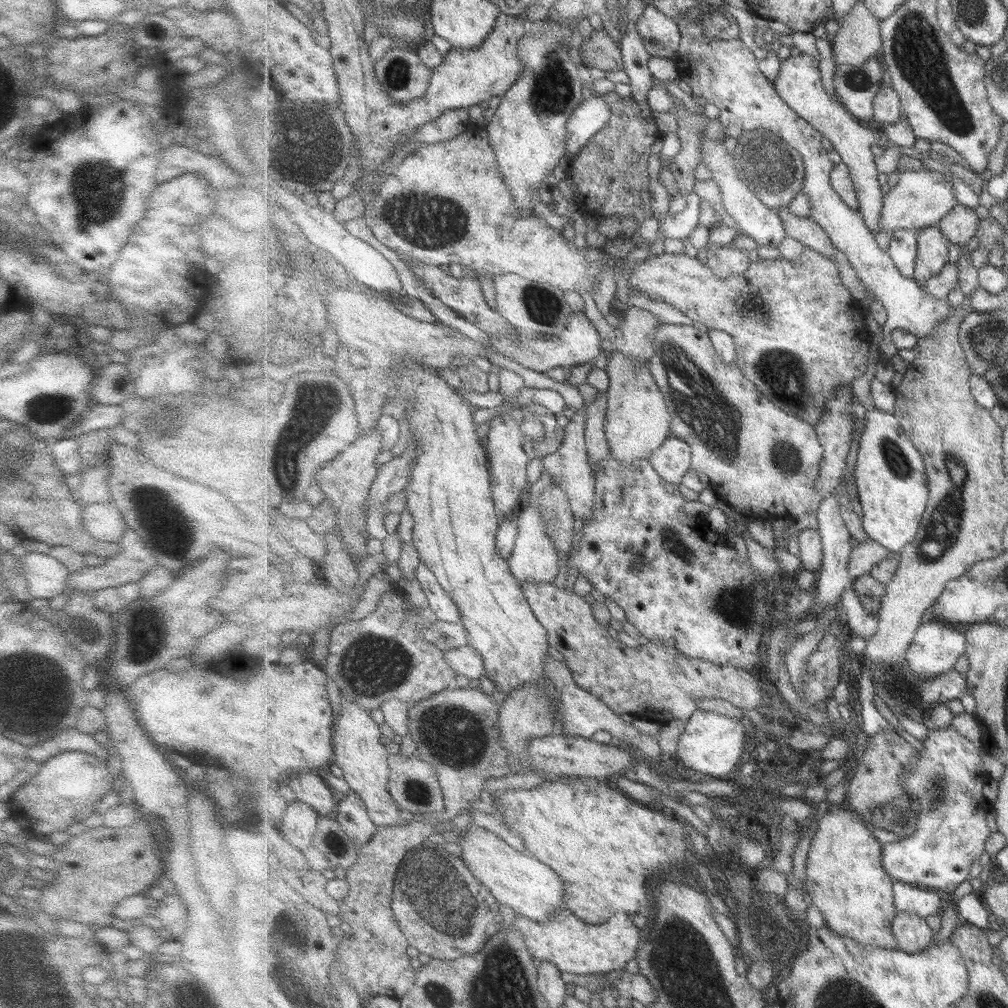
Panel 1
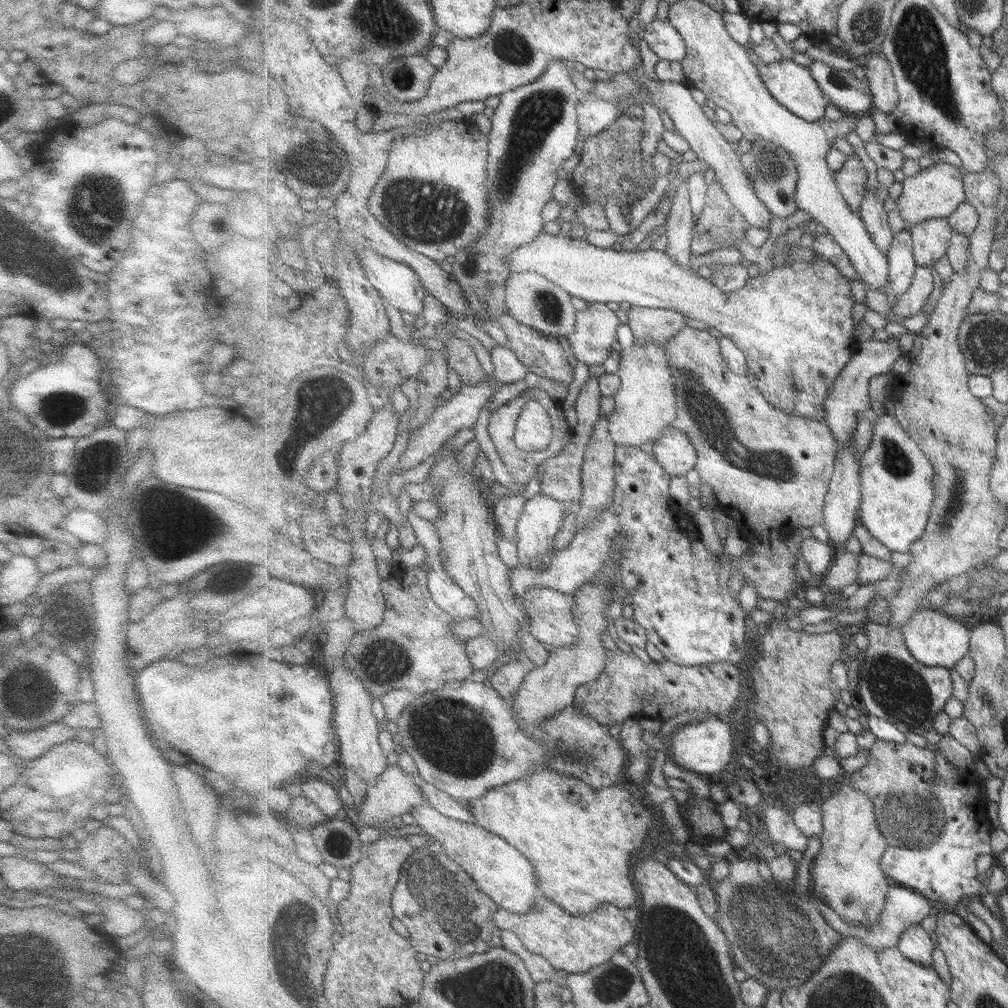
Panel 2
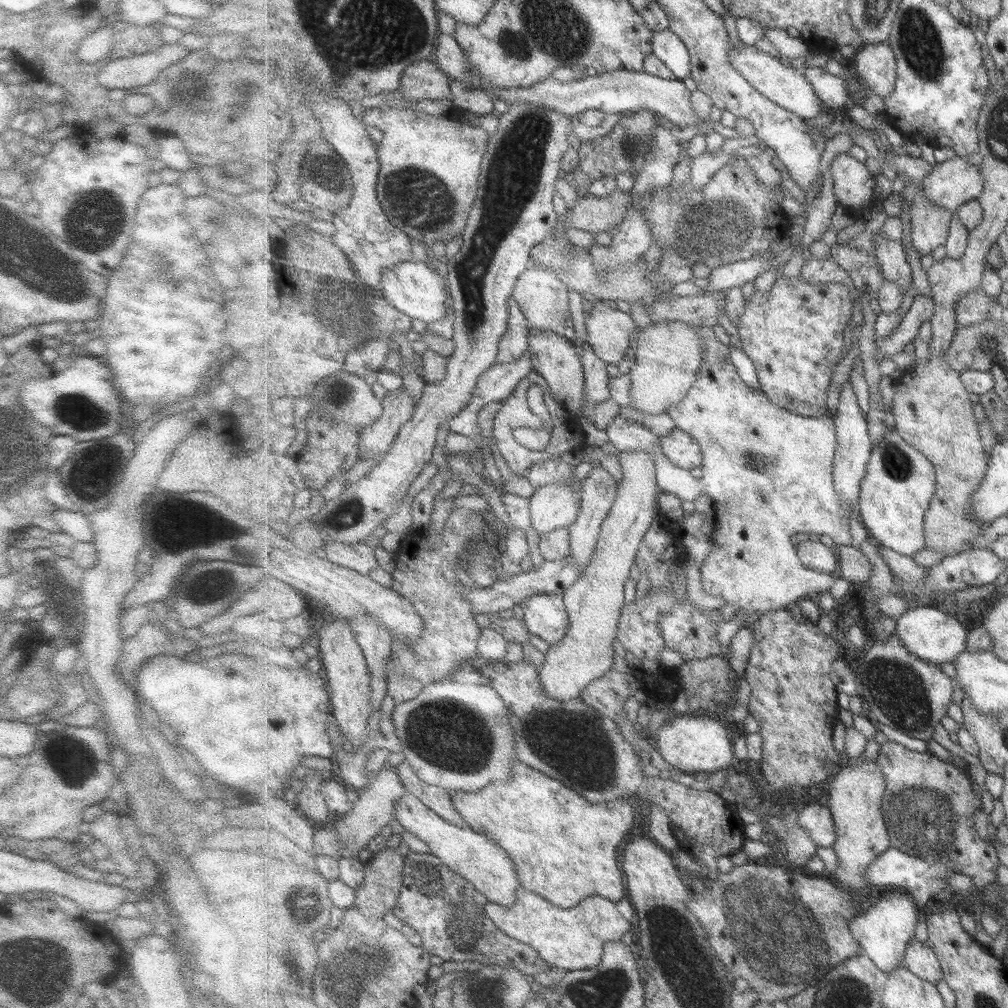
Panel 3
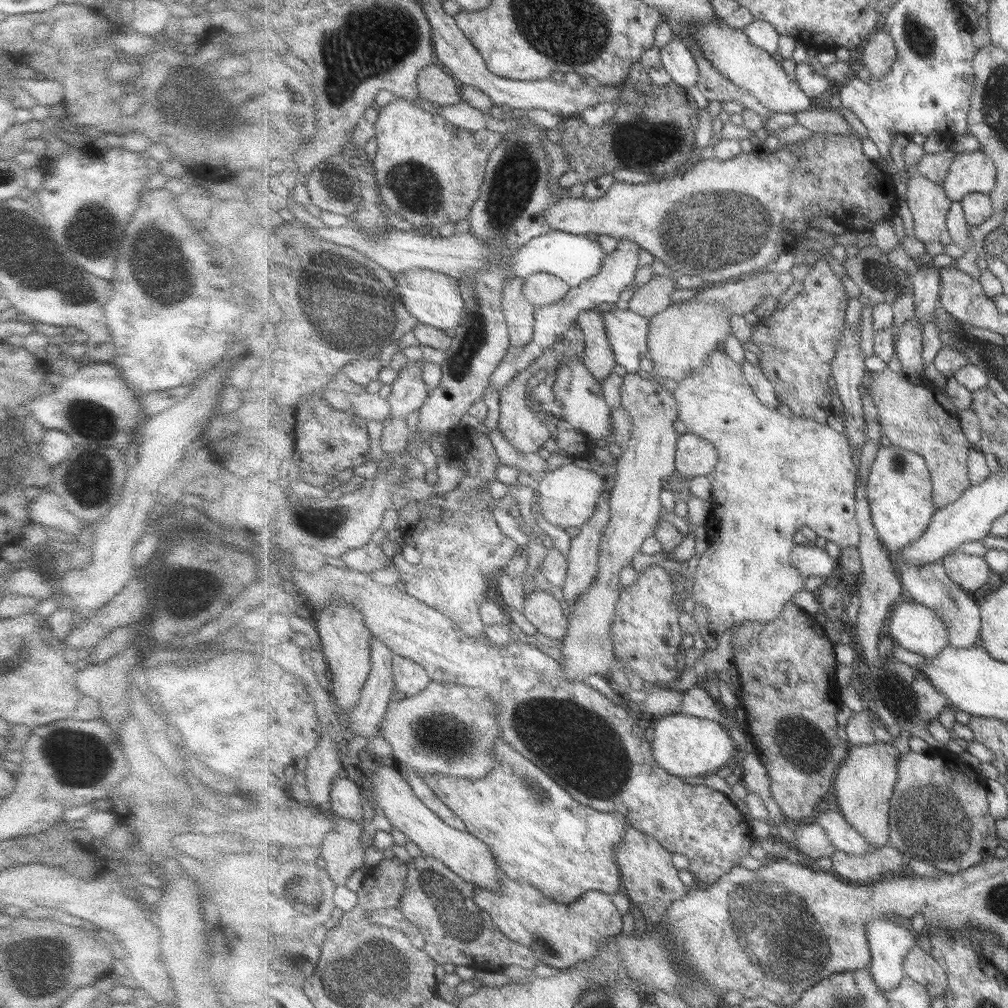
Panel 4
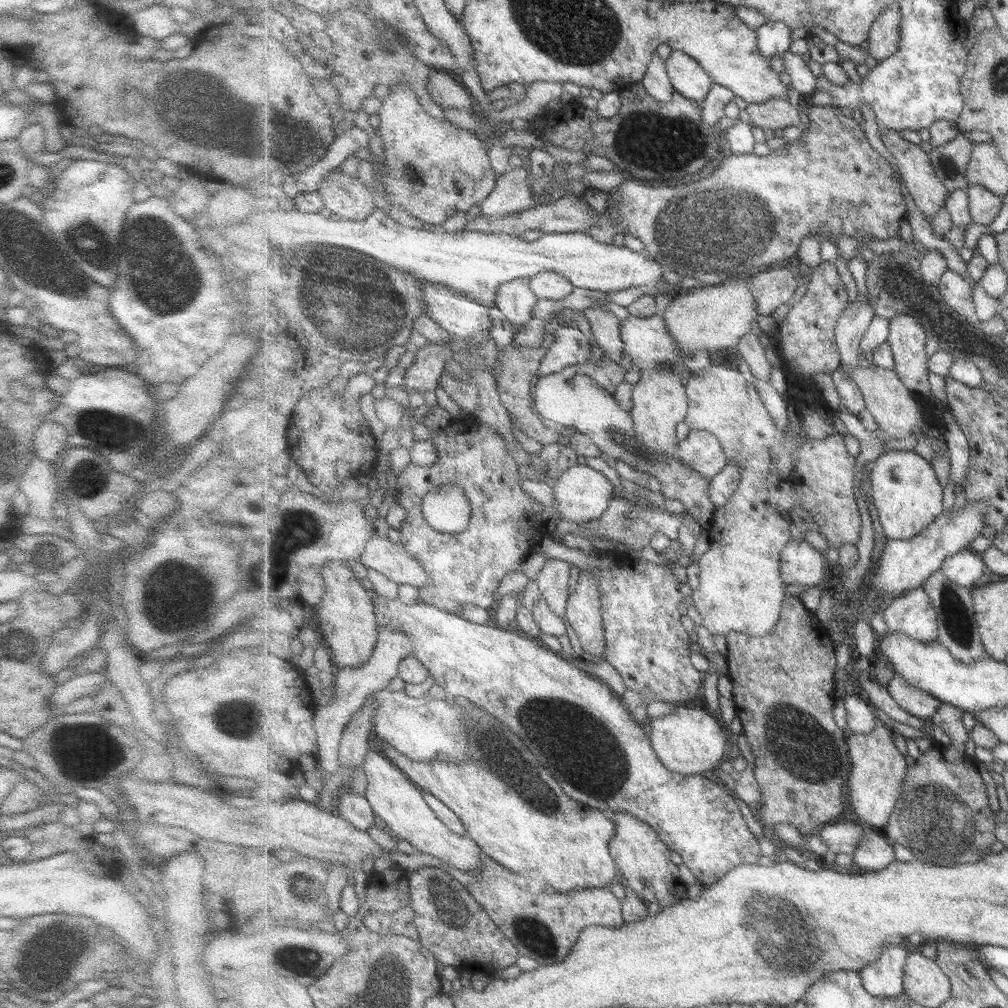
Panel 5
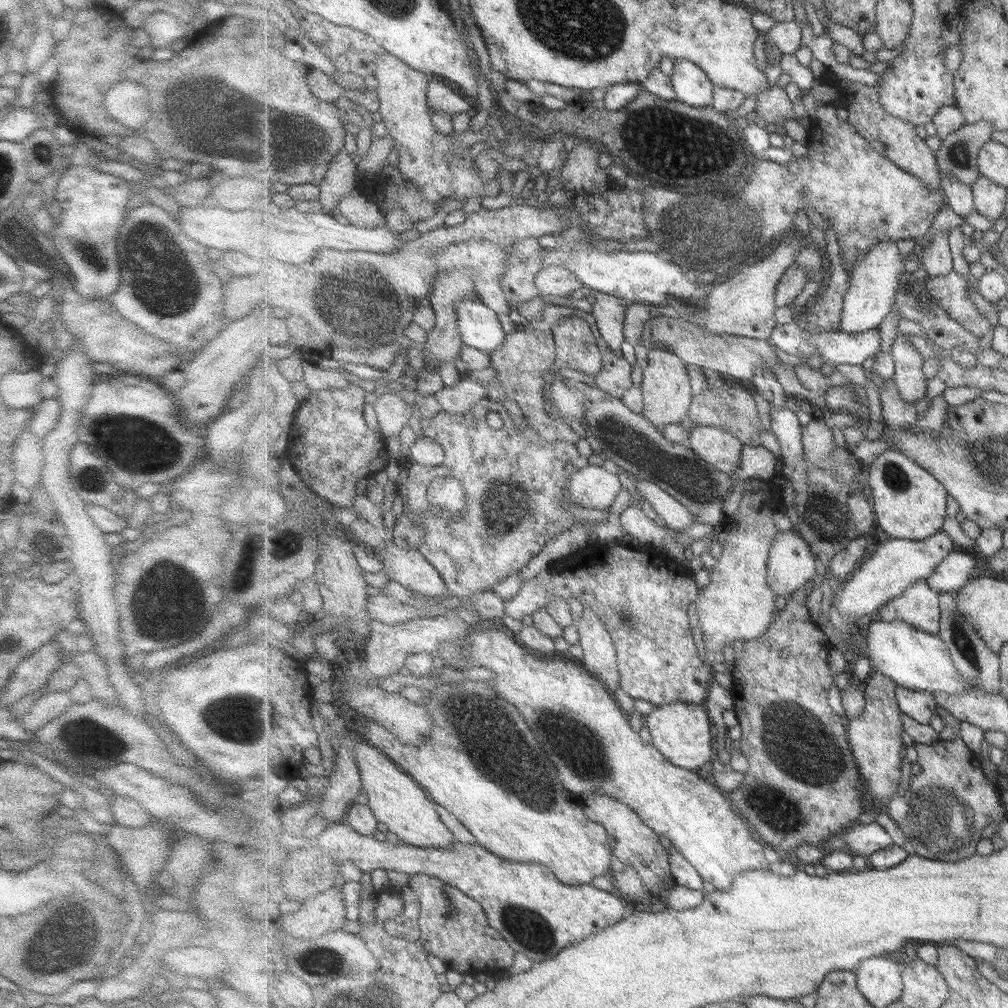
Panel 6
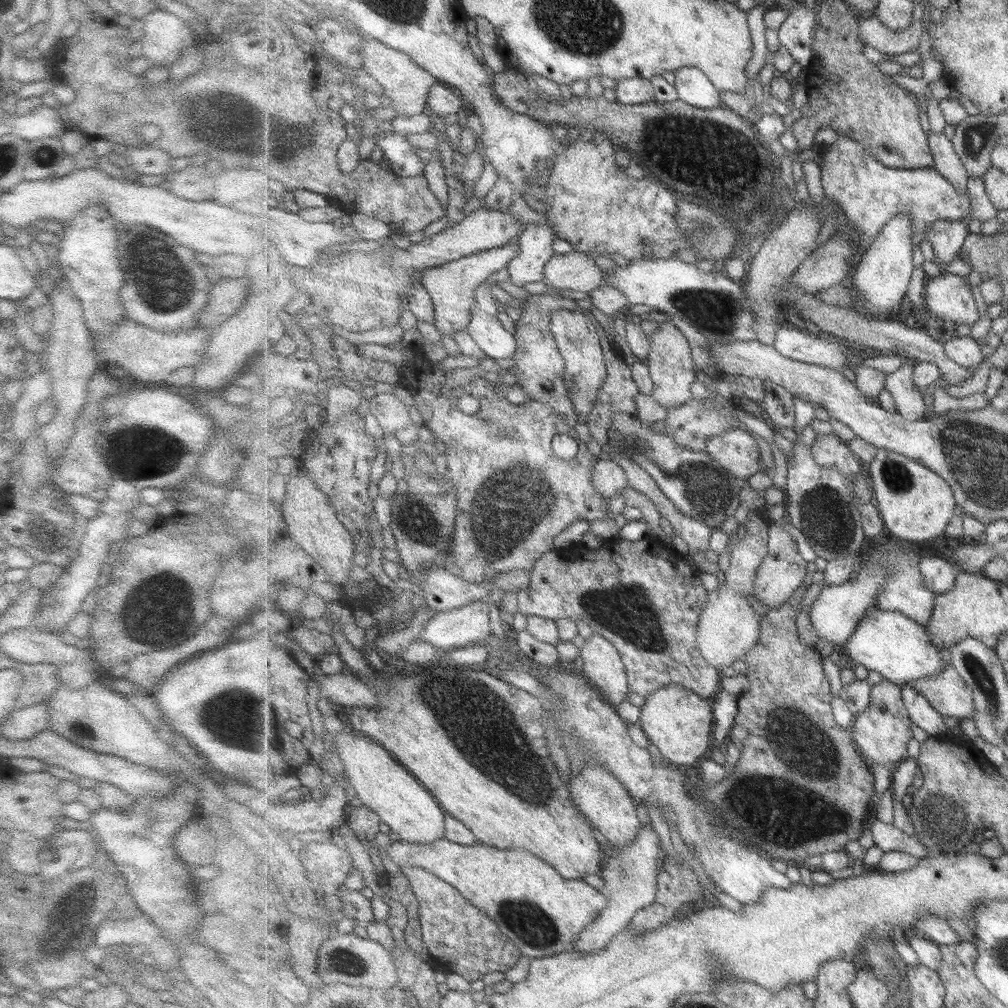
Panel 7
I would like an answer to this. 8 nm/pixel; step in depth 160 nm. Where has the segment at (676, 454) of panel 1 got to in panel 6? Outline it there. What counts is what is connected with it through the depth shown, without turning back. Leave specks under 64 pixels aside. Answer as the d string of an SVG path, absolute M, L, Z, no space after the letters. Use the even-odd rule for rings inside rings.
M699 425L689 433L687 446L699 458L731 476L740 467L744 442L723 427Z

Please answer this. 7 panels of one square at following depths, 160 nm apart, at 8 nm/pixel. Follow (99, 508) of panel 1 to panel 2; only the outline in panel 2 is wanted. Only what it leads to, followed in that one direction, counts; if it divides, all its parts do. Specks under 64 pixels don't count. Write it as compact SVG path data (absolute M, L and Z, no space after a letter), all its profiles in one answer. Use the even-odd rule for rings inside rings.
M73 506L75 512L69 512L63 521L63 528L78 538L82 544L100 545L106 539L106 524L97 511L85 510Z

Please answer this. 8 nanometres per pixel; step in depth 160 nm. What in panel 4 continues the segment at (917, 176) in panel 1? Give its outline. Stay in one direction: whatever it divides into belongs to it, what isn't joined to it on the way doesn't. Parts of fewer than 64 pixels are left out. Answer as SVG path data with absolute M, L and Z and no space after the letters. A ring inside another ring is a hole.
M965 151L956 155L949 176L941 185L947 198L962 202L967 194L975 192L991 195L998 184L998 170L991 155L985 152Z

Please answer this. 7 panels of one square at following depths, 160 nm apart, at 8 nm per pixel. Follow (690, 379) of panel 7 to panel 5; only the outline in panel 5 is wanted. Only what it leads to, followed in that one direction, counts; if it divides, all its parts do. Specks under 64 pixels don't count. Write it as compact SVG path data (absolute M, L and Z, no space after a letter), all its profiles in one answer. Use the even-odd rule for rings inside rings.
M660 368L641 370L640 379L633 387L633 402L634 407L630 412L634 420L636 437L645 447L645 452L652 459L657 453L674 454L678 444L675 437L677 424L686 420L690 408L690 400L687 398L681 375Z

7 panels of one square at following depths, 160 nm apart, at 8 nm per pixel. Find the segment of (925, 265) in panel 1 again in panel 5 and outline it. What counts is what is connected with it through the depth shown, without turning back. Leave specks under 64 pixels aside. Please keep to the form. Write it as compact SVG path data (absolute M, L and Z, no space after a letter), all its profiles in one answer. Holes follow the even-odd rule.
M884 130L881 132L881 139L886 150L895 158L900 176L903 177L904 184L914 204L917 206L917 210L925 214L927 220L931 222L933 216L935 216L939 210L943 210L943 206L946 205L947 198L950 197L951 193L938 177L934 164L931 162L930 154L925 153L925 150L923 150L921 146L902 138L899 131Z

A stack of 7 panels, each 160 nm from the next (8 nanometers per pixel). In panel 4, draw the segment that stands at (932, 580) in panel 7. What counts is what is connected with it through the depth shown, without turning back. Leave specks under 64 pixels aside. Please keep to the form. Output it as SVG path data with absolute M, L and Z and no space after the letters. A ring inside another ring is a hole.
M951 553L944 558L942 565L955 584L969 592L981 588L991 574L991 567L984 556Z

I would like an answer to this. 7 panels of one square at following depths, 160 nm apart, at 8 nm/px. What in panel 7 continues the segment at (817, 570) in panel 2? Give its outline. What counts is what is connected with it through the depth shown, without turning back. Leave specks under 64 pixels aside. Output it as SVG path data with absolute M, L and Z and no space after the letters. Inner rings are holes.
M770 524L769 534L770 552L767 553L762 565L758 568L754 594L764 606L775 609L787 602L799 587L808 584L811 567L808 566L808 561L802 557L802 554L799 554L798 544L791 533L785 530L781 524Z

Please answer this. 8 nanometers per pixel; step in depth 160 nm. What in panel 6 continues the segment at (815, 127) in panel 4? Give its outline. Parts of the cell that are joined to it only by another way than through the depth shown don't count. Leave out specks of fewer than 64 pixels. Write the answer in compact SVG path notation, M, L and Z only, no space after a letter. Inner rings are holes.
M777 84L757 95L755 112L757 121L769 127L782 124L789 118L799 120L794 112L794 103L787 96L785 88Z

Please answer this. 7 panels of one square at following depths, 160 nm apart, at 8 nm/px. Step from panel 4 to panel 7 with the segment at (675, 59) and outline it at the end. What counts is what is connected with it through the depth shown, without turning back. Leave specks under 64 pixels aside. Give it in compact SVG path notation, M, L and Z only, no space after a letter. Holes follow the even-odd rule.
M687 66L675 73L676 89L679 100L699 106L703 109L713 109L722 106L721 91L711 82L711 79L696 66Z

